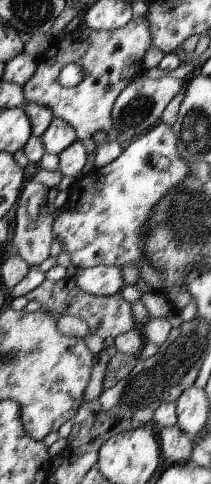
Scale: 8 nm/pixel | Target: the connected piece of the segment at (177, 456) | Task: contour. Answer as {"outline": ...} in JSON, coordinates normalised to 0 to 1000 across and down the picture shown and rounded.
{"outline":[[[848,880],[782,882],[744,903],[758,913],[768,950],[791,955],[791,961],[900,952],[919,911],[867,895]]]}

